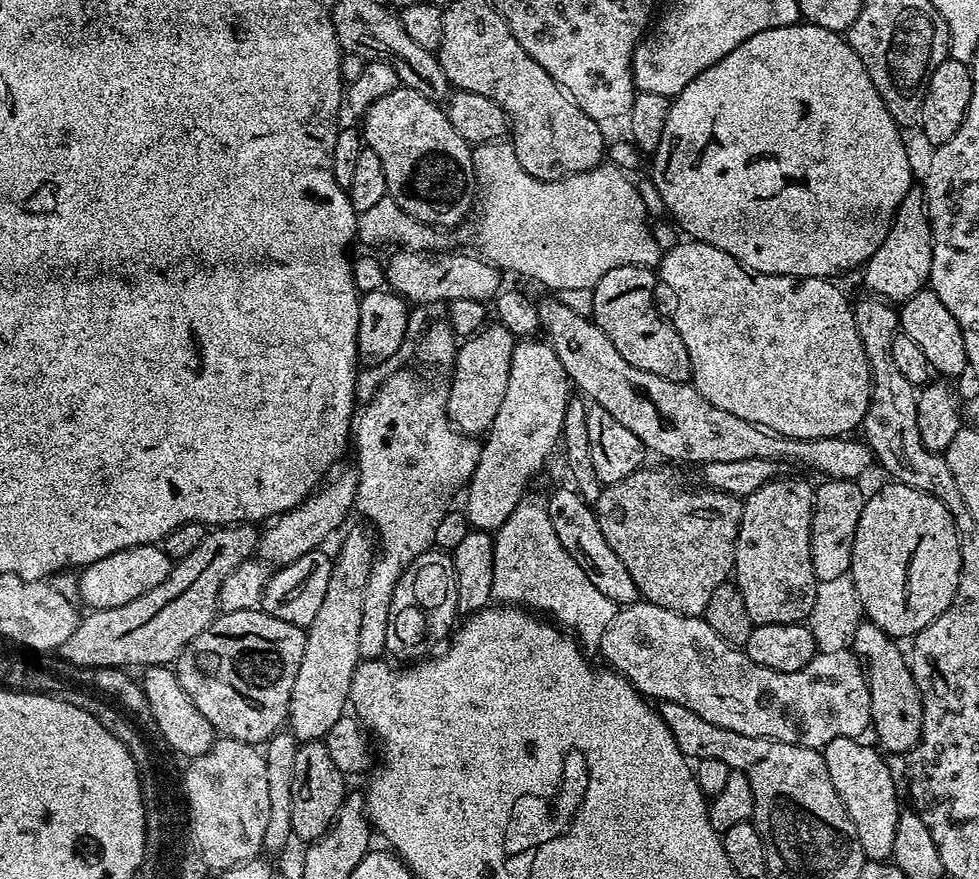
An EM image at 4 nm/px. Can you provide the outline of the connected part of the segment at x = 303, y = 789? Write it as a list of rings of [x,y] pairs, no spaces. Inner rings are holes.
[[[323,739],[301,743],[296,750],[296,765],[294,766],[294,818],[292,831],[304,842],[317,840],[328,832],[328,827],[336,821],[338,810],[346,795],[344,788],[346,774],[330,762],[330,750],[326,750]]]

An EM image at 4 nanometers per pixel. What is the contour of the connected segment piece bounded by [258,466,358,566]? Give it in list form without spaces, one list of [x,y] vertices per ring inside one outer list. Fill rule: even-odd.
[[[341,467],[327,483],[317,488],[311,496],[307,496],[298,507],[284,513],[275,522],[269,523],[265,527],[269,527],[268,529],[263,529],[260,532],[258,556],[265,565],[283,566],[294,562],[298,558],[302,558],[302,554],[317,551],[323,545],[320,543],[331,532],[339,530],[340,523],[348,516],[348,511],[350,513],[353,511],[356,502],[356,483],[358,477],[355,467],[343,468]]]

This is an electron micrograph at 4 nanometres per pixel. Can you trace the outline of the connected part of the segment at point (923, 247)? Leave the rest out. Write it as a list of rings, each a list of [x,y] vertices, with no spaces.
[[[914,186],[908,191],[906,198],[902,198],[892,220],[892,228],[886,234],[882,246],[878,246],[868,263],[863,265],[864,284],[871,295],[889,302],[909,300],[928,284],[931,261],[932,227],[928,221],[928,210],[924,207],[924,189]]]

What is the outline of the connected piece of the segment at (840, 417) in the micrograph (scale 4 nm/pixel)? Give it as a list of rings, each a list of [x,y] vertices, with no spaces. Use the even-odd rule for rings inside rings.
[[[691,238],[683,241],[685,244],[676,244],[672,249],[661,255],[658,265],[658,280],[672,291],[676,299],[676,309],[670,315],[671,323],[676,326],[676,333],[682,338],[686,350],[690,354],[692,367],[691,385],[697,388],[718,410],[726,410],[735,414],[737,418],[746,418],[746,422],[766,428],[770,432],[777,432],[790,438],[799,440],[817,440],[831,436],[847,437],[861,427],[866,418],[866,410],[870,406],[872,397],[872,375],[870,366],[866,362],[866,350],[862,346],[862,338],[858,338],[856,319],[852,313],[853,305],[835,288],[831,279],[822,276],[775,276],[765,272],[751,272],[738,258],[726,254],[726,250],[718,250],[718,246],[710,246],[701,240]]]

